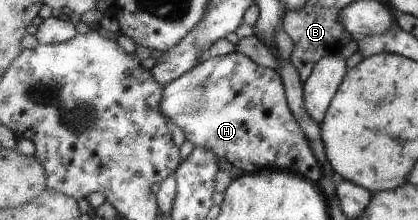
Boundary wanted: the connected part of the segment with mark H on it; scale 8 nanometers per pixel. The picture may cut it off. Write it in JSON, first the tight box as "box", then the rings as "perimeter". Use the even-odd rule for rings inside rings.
{"box":[162,49,324,183],"perimeter":[[[237,49],[198,63],[191,71],[167,84],[163,90],[162,110],[183,129],[186,139],[195,147],[207,146],[221,159],[227,159],[245,173],[275,168],[293,170],[315,183],[319,183],[324,176],[324,167],[308,135],[291,111],[282,75],[276,69],[255,63]]]}

